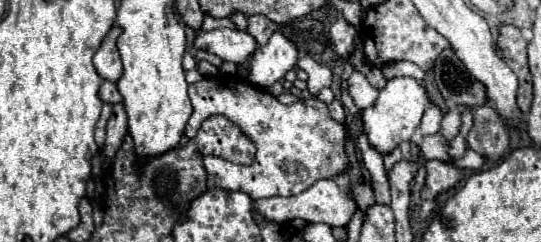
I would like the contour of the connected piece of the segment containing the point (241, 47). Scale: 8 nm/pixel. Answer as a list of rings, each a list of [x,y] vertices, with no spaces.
[[[216,28],[210,32],[200,30],[194,38],[194,48],[212,52],[220,56],[224,62],[234,62],[234,64],[244,64],[256,46],[258,44],[250,34],[228,28]]]

